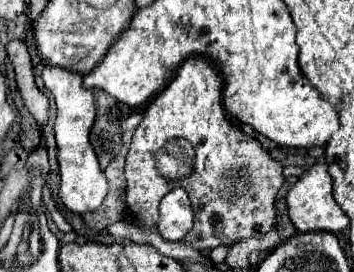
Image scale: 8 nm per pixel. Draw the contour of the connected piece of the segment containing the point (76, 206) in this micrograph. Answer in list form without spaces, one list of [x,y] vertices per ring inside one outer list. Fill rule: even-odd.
[[[46,65],[42,71],[44,85],[52,91],[58,107],[54,121],[56,143],[58,143],[58,165],[60,165],[60,199],[72,213],[96,211],[108,195],[108,179],[98,165],[98,157],[90,143],[90,129],[96,117],[96,101],[92,89],[82,85],[82,75],[66,71],[62,67]]]

